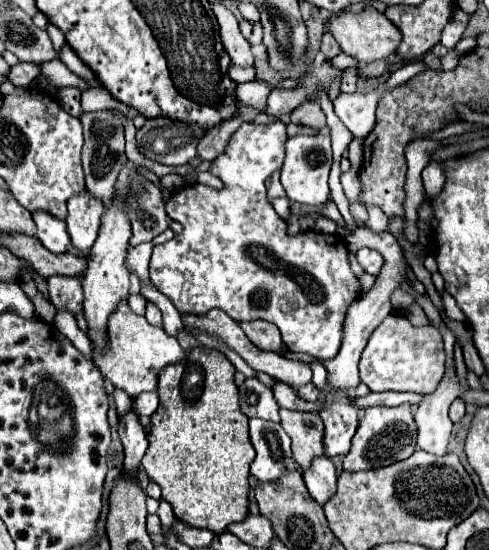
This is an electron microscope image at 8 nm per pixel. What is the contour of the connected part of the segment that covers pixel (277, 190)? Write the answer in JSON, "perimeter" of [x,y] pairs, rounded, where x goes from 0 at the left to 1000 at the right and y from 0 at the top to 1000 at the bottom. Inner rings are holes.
{"perimeter":[[[571,309],[558,315],[554,327],[556,327],[554,336],[546,345],[546,360],[550,367],[556,367],[560,360],[585,358],[583,345],[573,333],[573,311]]]}

